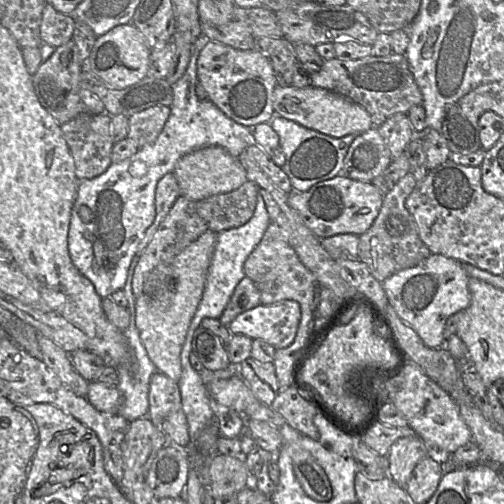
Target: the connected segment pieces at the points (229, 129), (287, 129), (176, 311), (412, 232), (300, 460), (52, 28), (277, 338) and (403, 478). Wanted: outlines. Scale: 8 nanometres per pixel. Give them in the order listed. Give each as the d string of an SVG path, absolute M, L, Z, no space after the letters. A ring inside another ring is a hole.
M202 35L193 42L186 71L172 85L170 116L156 140L125 160L112 162L99 176L78 183L68 231L69 255L74 266L92 282L102 299L123 289L138 245L155 219L157 183L165 174L174 171L177 161L183 155L207 146L222 147L232 156L238 157L254 143L253 127L235 122L210 100L201 100L196 95L197 60L208 40ZM82 205L89 207L92 212L92 219L87 223L81 220L78 213Z
M274 115L268 123L279 136L279 146L285 154L282 169L287 174L293 190L297 192L307 192L317 183L340 175L347 151L357 136L349 134L341 138L331 137L279 115Z
M211 230L205 231L176 257L171 290L163 295L144 294L135 299L135 323L147 355L158 371L176 382L182 373L181 349L202 298L217 234Z
M410 172L402 177L384 195L381 209L372 226L359 236L358 259L380 283L401 270L415 267L432 254L420 239L416 222L405 205L416 184L417 181Z
M288 423L278 428L292 459L293 470L305 493L314 500L325 502L332 497L332 487L324 469L311 453L300 447L302 434Z
M46 3L40 23L40 38L42 44L55 48L72 40L75 21L70 15L56 11Z
M283 300L272 305L259 304L239 314L228 328L232 335L260 339L275 349L282 349L293 343L300 319L299 303Z
M417 435L417 436L409 436L409 437L402 437L397 439L389 448L388 454L386 456L382 456L382 457L387 457L387 463L388 463L388 472L390 477L402 488L406 488L407 483L409 481L409 478L411 476L411 473L413 471L413 469L415 468L415 466L417 465L417 463L424 457L426 457L427 455L430 454L430 448L424 443L424 441Z

